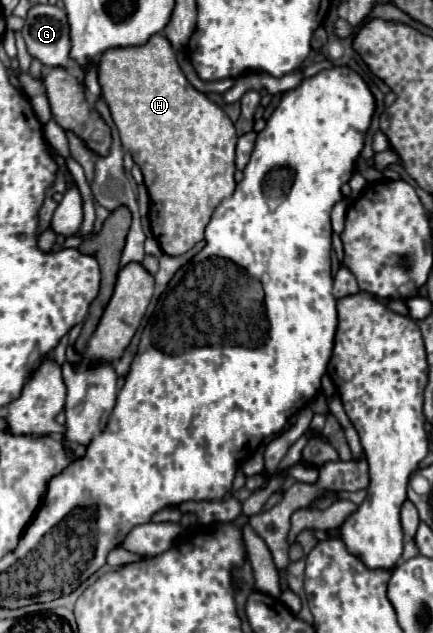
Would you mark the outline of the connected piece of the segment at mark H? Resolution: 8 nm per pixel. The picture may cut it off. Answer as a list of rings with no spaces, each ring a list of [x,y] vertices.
[[[154,34],[142,46],[106,50],[100,56],[98,80],[110,106],[114,124],[118,126],[122,146],[132,154],[132,160],[142,170],[150,196],[148,218],[154,238],[168,256],[180,256],[192,250],[200,240],[204,240],[204,228],[210,222],[214,208],[236,188],[234,150],[238,136],[232,120],[218,104],[214,104],[206,94],[198,92],[186,80],[170,42],[162,34]]]

